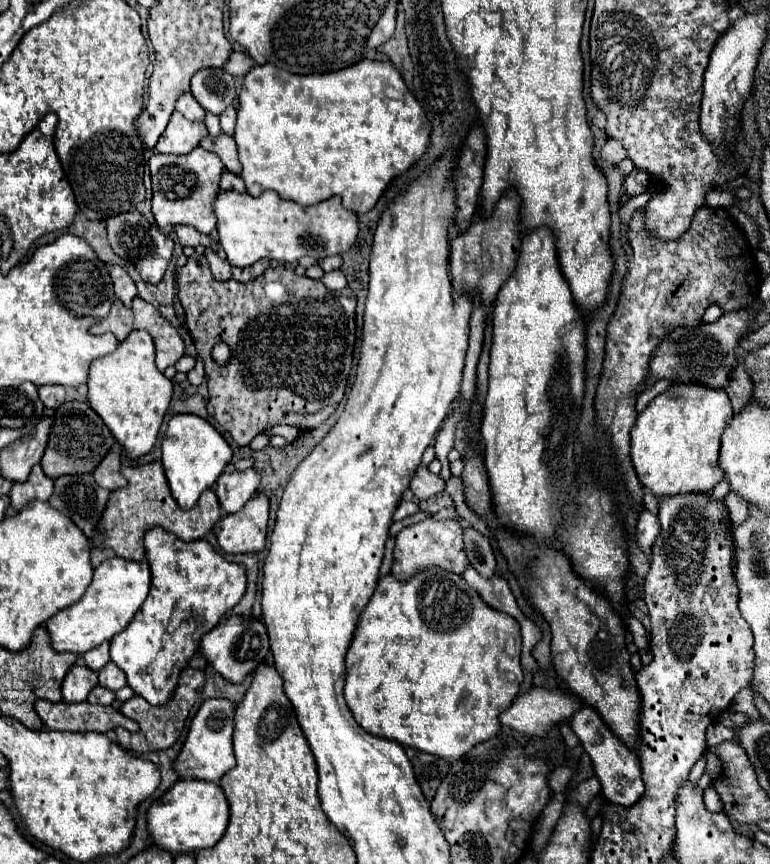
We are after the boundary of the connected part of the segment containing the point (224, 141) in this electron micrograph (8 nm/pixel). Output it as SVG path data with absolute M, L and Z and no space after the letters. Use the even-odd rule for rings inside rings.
M219 134L217 138L207 136L207 138L201 142L201 146L203 146L205 150L217 154L217 156L223 160L223 164L225 164L225 168L227 168L229 172L241 174L241 162L237 160L237 146L235 146L235 140L233 140L231 136L227 136L227 134Z

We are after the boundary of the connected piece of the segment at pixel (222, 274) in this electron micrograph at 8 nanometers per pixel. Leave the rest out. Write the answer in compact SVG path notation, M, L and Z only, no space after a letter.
M211 248L205 250L205 256L207 256L209 266L211 266L211 270L213 270L213 276L215 276L217 280L229 280L229 278L231 278L231 264L229 264L225 258L217 256Z

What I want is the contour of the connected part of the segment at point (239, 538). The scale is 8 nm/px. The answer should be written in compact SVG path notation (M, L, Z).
M265 494L253 496L239 512L223 516L213 532L219 546L229 554L261 552L267 540L269 498Z

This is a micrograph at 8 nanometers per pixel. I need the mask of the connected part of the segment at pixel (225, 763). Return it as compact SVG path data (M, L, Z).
M209 698L203 702L199 712L195 714L187 742L175 760L175 770L181 778L199 778L199 780L211 780L217 782L235 766L233 756L233 714L235 714L235 702L229 698Z

